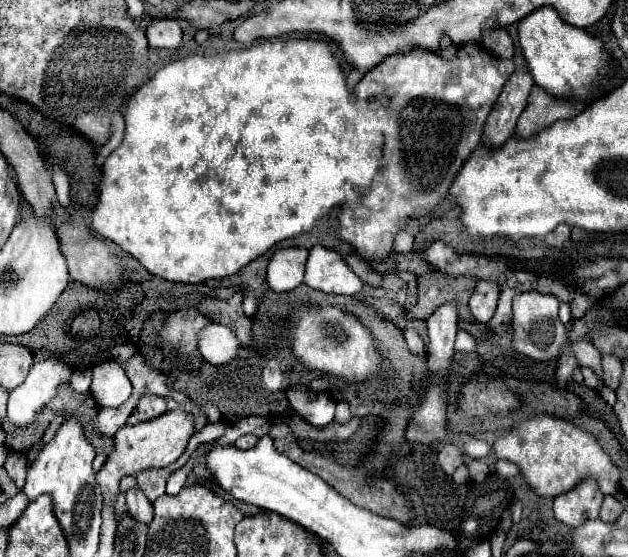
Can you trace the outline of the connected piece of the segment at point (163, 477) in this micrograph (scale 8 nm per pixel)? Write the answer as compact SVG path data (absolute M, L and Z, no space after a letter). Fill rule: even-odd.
M183 453L175 463L163 467L163 469L149 469L149 471L141 471L137 473L137 481L139 481L139 489L147 495L147 499L153 503L157 497L161 497L165 493L165 483L167 483L167 477L177 471L179 467L185 465L185 461L189 459L187 453Z

